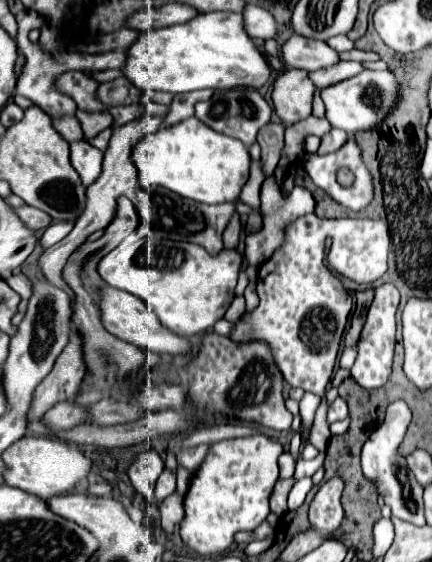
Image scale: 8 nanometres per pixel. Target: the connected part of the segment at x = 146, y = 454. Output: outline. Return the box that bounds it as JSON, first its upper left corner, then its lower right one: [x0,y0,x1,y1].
[128,446,164,504]

